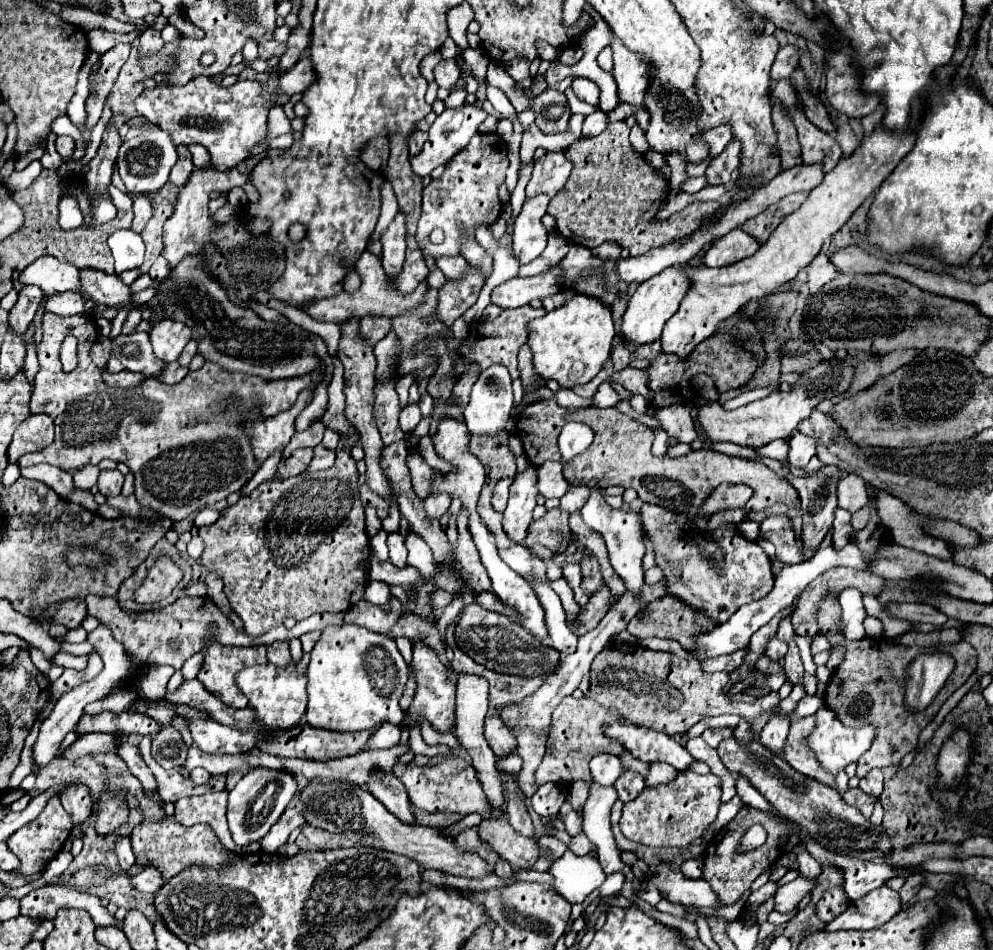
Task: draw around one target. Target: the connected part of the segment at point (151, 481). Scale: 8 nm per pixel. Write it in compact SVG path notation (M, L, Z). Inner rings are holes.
M44 313L42 341L38 345L40 371L34 379L30 411L48 413L54 419L56 439L50 447L24 455L18 465L48 463L74 473L102 459L122 461L136 477L138 501L172 521L182 521L226 499L252 479L258 467L254 467L250 443L238 429L238 421L254 403L262 403L264 415L274 415L290 409L306 385L320 383L320 379L310 379L310 375L264 381L254 375L226 371L216 363L204 363L202 369L190 371L176 385L146 379L136 393L134 389L118 391L102 381L102 371L90 361L90 347L96 339L98 327L92 317ZM66 335L76 335L78 339L78 367L70 373L62 371L58 359L58 349ZM232 393L244 401L242 407L216 405L218 399Z

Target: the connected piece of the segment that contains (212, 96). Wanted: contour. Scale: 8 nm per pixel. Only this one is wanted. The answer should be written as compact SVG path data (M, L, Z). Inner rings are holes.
M196 77L184 87L166 85L166 87L146 89L134 101L134 105L136 105L136 111L140 115L144 115L150 123L154 123L162 131L170 133L170 137L176 145L190 145L190 143L204 145L208 149L210 157L212 157L212 165L218 167L220 171L224 171L224 169L236 167L238 163L248 159L250 149L256 143L264 141L264 137L266 137L266 117L268 117L268 109L274 105L274 101L272 101L274 93L276 91L272 91L268 87L262 87L254 81L240 81L240 83L234 83L232 87L218 87L208 77Z

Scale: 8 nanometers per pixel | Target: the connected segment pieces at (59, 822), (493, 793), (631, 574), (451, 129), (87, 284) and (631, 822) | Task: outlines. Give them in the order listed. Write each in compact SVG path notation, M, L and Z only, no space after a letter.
M58 797L50 799L46 809L42 811L42 815L38 819L34 819L32 823L28 823L26 827L18 829L14 835L10 835L8 839L8 849L20 859L20 869L16 869L22 875L30 875L30 873L42 873L46 869L46 865L50 863L50 859L54 859L54 855L62 849L62 845L66 843L66 839L70 837L72 831L72 821L70 815L64 811L62 803L58 803Z
M458 673L458 695L456 695L456 735L460 745L468 751L468 755L472 757L472 765L478 773L478 779L484 787L486 797L490 799L492 805L502 805L504 803L504 795L502 795L502 783L498 777L498 769L496 769L496 755L490 751L486 737L484 737L484 719L488 715L490 709L490 687L488 687L488 679L482 675L472 675L472 673Z
M598 485L590 487L590 497L586 501L586 505L582 507L582 519L584 523L598 531L604 539L606 539L606 547L610 553L610 563L616 569L616 573L624 579L626 587L634 593L640 591L640 587L644 585L644 569L642 569L642 557L644 557L644 543L642 543L642 527L640 527L640 519L636 511L622 511L622 509L614 509L606 503L606 497L600 493L602 489Z
M464 103L464 105L458 107L458 109L444 109L444 113L440 113L440 115L436 117L436 121L432 123L432 127L430 127L430 131L428 131L430 137L428 137L428 141L424 143L422 153L410 159L414 173L418 173L420 177L426 177L426 175L430 175L438 165L448 163L456 153L460 153L460 151L470 143L470 139L478 133L478 127L484 123L486 117L488 117L488 113L486 113L482 107L478 107L478 105L468 105L468 103Z
M80 269L80 293L88 295L90 301L96 305L110 305L110 307L140 307L130 305L130 289L116 277L108 275L98 269Z
M680 771L674 781L656 787L644 787L644 791L628 801L622 809L620 829L626 839L648 847L688 847L692 845L710 823L714 823L720 807L720 777L708 773L698 775L694 771Z

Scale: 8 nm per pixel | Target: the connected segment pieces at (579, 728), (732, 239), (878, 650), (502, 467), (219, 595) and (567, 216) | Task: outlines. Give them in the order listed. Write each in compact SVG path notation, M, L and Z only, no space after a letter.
M574 695L566 697L554 711L554 723L552 723L552 731L550 731L550 739L548 739L548 751L544 753L544 759L534 773L536 785L556 783L566 789L572 783L576 783L578 779L582 779L590 787L594 783L590 769L588 769L590 759L598 753L618 755L618 753L626 751L618 739L612 739L604 733L606 725L610 725L612 721L620 721L620 719L622 717L618 711L610 711L586 695L580 699L576 699Z
M736 227L728 235L712 243L708 253L704 253L702 257L702 263L708 267L726 267L754 255L758 249L760 249L760 243L752 235Z
M834 593L826 595L820 601L816 621L820 627L820 635L824 635L830 641L830 645L844 645L844 659L836 667L836 671L826 687L826 695L824 695L826 707L832 709L836 713L836 717L840 719L840 723L846 727L872 725L876 729L872 747L858 759L858 777L860 779L874 767L888 767L886 763L898 765L900 759L916 747L920 731L934 719L934 715L938 713L942 703L960 685L964 685L966 679L976 669L976 651L974 651L974 647L970 647L970 643L958 641L952 645L944 645L944 651L948 651L956 659L956 669L950 675L946 689L940 691L940 695L934 699L934 703L926 711L910 713L904 709L904 703L902 703L902 699L904 699L902 681L904 681L906 665L914 657L918 657L922 651L932 651L938 647L930 647L930 649L904 647L904 645L892 643L888 639L870 639L870 637L866 637L862 641L848 641L844 637L844 633L840 631L840 603L838 603L838 595L834 595Z
M508 433L498 435L498 439L478 439L478 435L474 435L470 441L470 451L474 451L474 455L478 455L482 465L489 471L480 501L478 501L478 511L482 515L484 525L492 531L492 513L494 511L490 507L490 492L493 492L498 479L504 476L512 478L516 475L516 457L508 445Z
M208 572L204 581L206 581L207 585L207 595L212 597L212 601L218 605L218 607L222 607L222 611L224 611L224 615L228 617L228 615L234 615L234 609L232 609L232 605L230 605L230 599L224 595L224 583L220 581L220 577L215 573Z
M616 121L600 135L582 137L566 149L572 173L564 189L550 199L548 213L556 219L560 235L570 243L592 249L612 241L630 249L630 255L638 257L654 247L668 245L672 239L676 241L690 235L704 215L712 215L722 207L718 201L696 201L684 211L670 215L666 221L654 223L656 211L668 197L668 181L660 177L644 155L630 145L628 135L630 127L626 121Z

